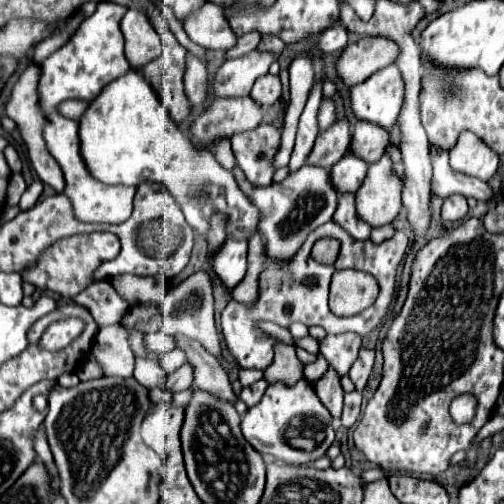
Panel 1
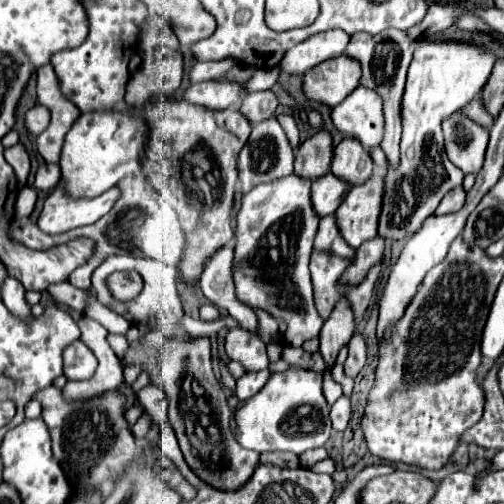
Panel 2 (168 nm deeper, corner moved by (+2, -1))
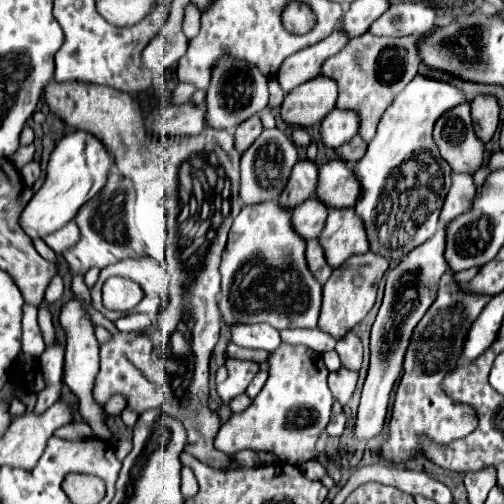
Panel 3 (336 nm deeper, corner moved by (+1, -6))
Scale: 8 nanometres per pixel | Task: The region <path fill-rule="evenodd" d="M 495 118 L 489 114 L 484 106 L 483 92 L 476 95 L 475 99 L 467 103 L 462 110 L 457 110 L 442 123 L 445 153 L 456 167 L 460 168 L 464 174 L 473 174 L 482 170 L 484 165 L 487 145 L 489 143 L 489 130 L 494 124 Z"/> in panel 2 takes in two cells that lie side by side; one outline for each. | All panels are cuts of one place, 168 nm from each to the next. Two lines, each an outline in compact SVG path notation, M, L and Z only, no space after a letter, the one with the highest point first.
M483 92L476 95L475 99L470 103L467 103L461 110L464 116L468 116L468 119L474 121L474 123L480 124L480 127L490 130L492 124L494 124L495 118L492 114L489 114L487 107L484 106Z
M461 110L447 116L442 129L449 161L464 174L476 176L484 165L489 130L468 119Z

